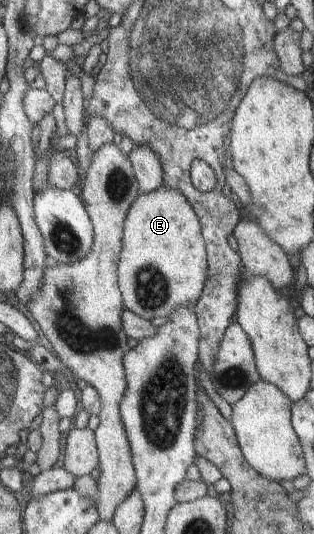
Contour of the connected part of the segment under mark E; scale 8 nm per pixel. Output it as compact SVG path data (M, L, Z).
M164 185L158 187L158 189L152 191L152 193L140 193L128 210L122 236L122 245L123 248L120 252L117 265L117 282L120 293L122 294L125 309L128 309L128 311L131 311L134 315L138 315L138 317L148 321L154 319L154 317L168 317L176 307L182 307L182 305L192 307L192 305L196 305L200 295L202 295L202 290L204 289L205 281L207 280L207 251L198 216L194 213L193 207L187 203L186 197L184 197L182 193L174 191L174 189L168 189L168 187L165 187Z

